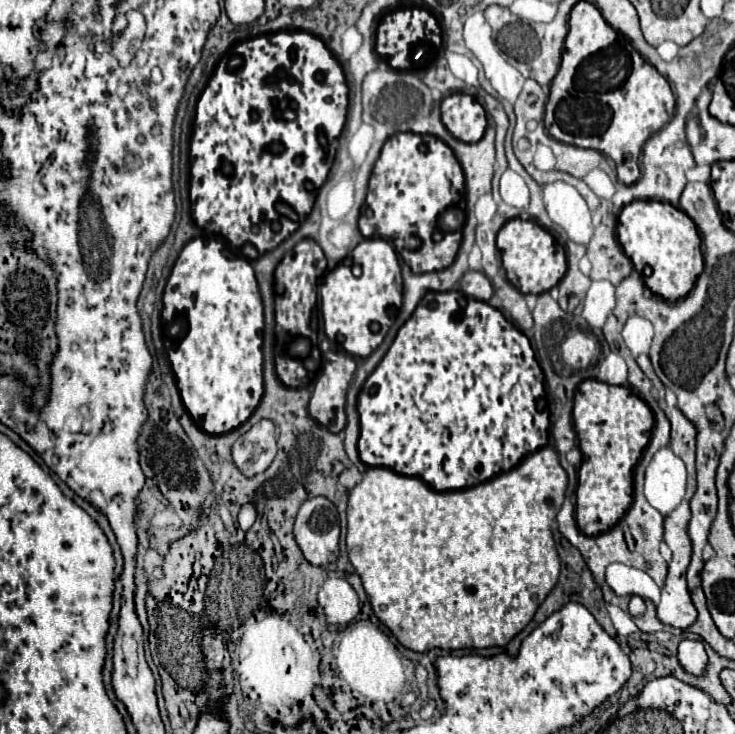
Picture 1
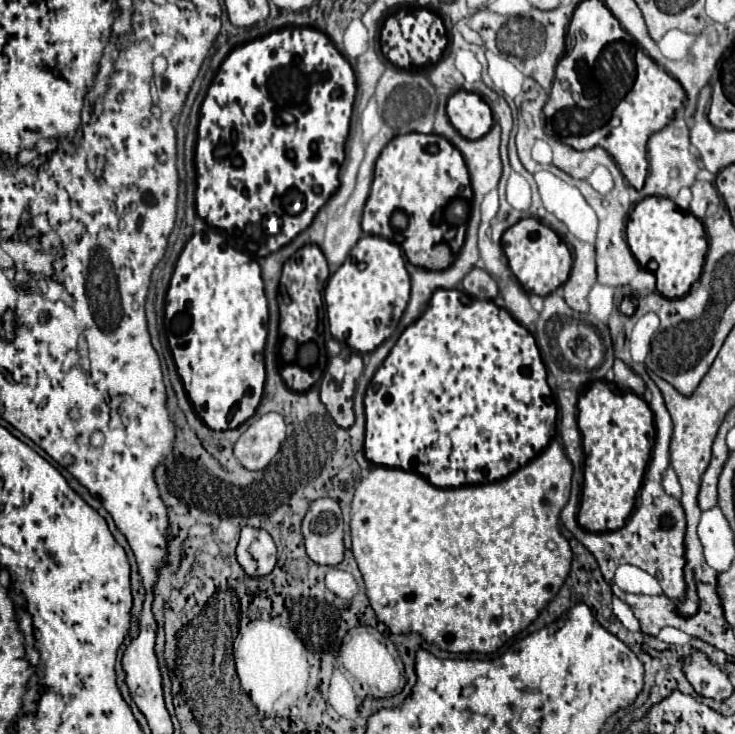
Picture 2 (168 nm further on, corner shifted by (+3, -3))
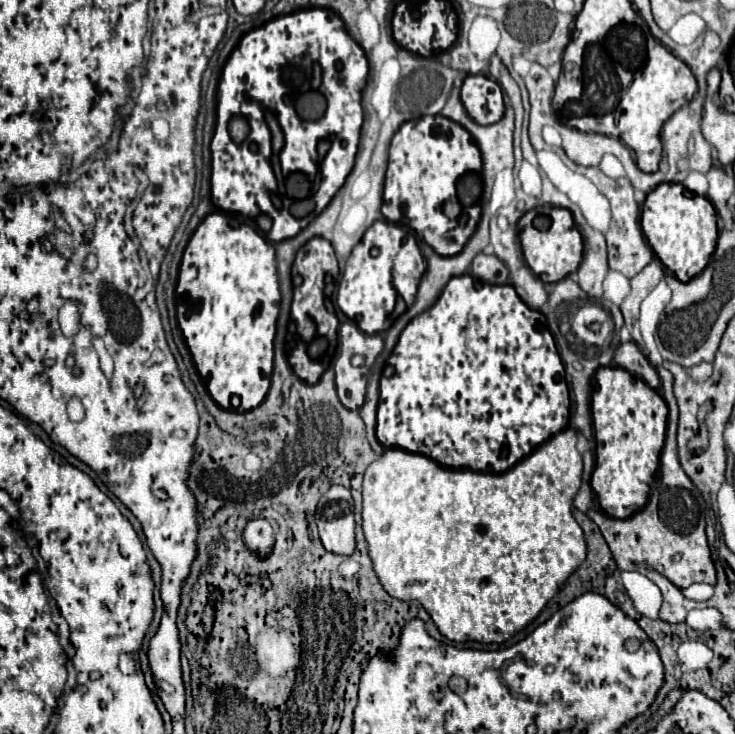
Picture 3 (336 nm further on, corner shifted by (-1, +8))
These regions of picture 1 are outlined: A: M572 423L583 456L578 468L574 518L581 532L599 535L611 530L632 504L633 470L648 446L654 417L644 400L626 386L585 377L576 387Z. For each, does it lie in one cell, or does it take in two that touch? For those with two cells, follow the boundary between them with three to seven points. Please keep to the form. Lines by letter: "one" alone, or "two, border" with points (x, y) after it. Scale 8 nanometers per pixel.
A: one

